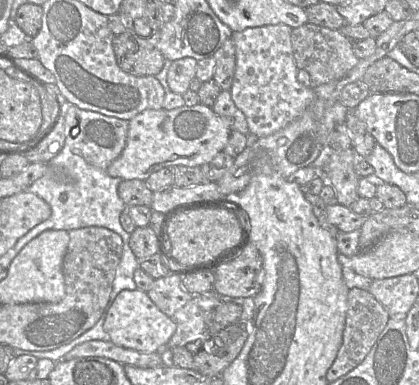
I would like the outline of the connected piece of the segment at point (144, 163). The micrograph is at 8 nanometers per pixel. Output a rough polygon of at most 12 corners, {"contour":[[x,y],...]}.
{"contour":[[204,104],[128,121],[107,173],[146,180],[224,151],[226,119]]}

